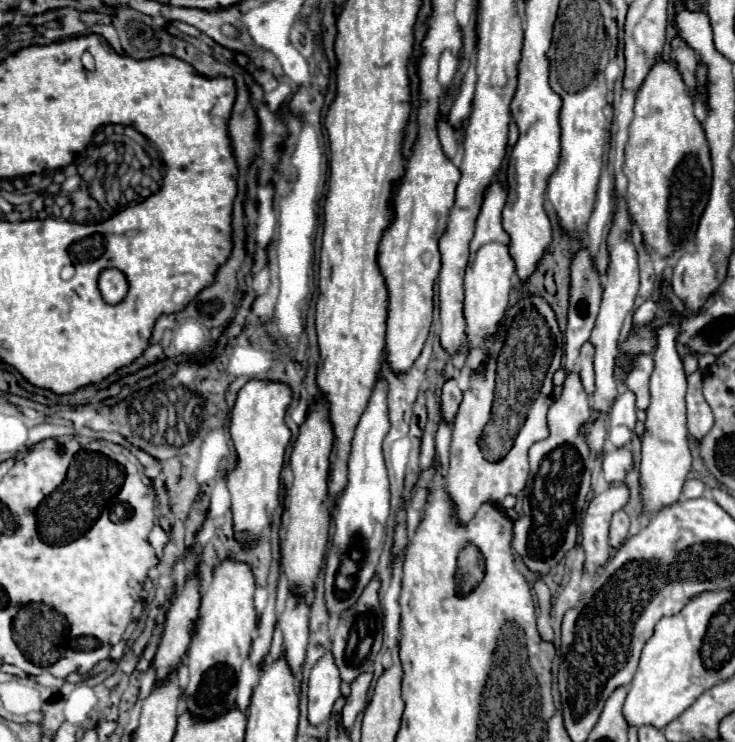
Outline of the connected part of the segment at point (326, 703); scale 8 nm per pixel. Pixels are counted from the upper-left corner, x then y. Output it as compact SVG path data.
M328 650L310 672L308 686L308 720L310 724L322 724L328 720L336 698L340 696L340 670L334 662L332 652Z

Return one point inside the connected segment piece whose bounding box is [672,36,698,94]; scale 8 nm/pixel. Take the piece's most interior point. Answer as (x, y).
(687, 62)

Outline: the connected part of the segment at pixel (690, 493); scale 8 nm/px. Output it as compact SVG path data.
M686 480L682 494L684 494L684 498L700 498L704 494L704 488L706 486L700 480Z

